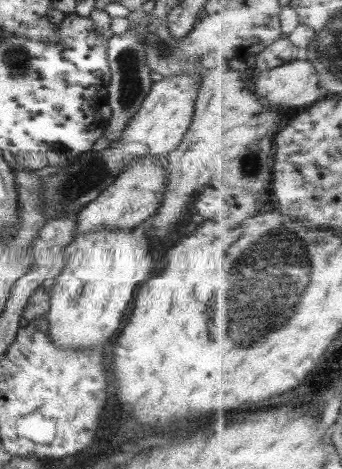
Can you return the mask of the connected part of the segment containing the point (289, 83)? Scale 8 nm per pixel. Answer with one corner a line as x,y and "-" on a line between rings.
296,60
276,69
255,71
252,80
256,84
254,92
266,96
273,104
298,108
314,105
324,98
318,70
308,60

